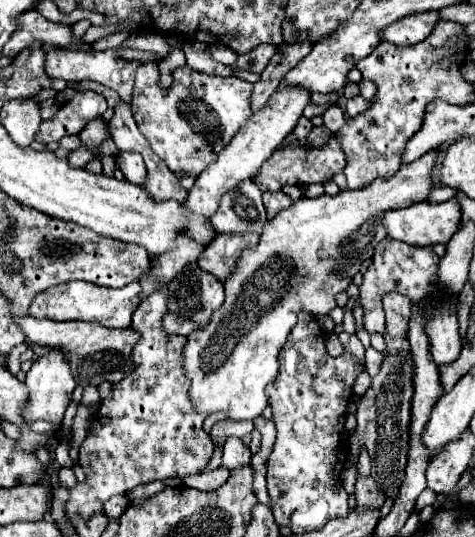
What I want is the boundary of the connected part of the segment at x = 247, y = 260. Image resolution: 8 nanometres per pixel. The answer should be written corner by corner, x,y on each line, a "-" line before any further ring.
432,150
420,160
402,164
392,178
378,178
362,190
342,190
336,196
322,194
318,198
300,196
300,200
288,210
282,210
276,218
266,222
258,246
240,254
234,272
226,280
224,304
214,310
206,328
188,334
188,342
184,346
184,370
192,382
190,398
194,400
198,412
228,412
232,420
254,420
262,414
268,406
264,388
278,374
278,352
294,328
298,312
304,310
312,316
320,316
336,308
334,296
346,290
352,276
372,258
378,242
386,238
386,226
382,224
384,212
428,200
434,188
432,168
436,158
438,150

